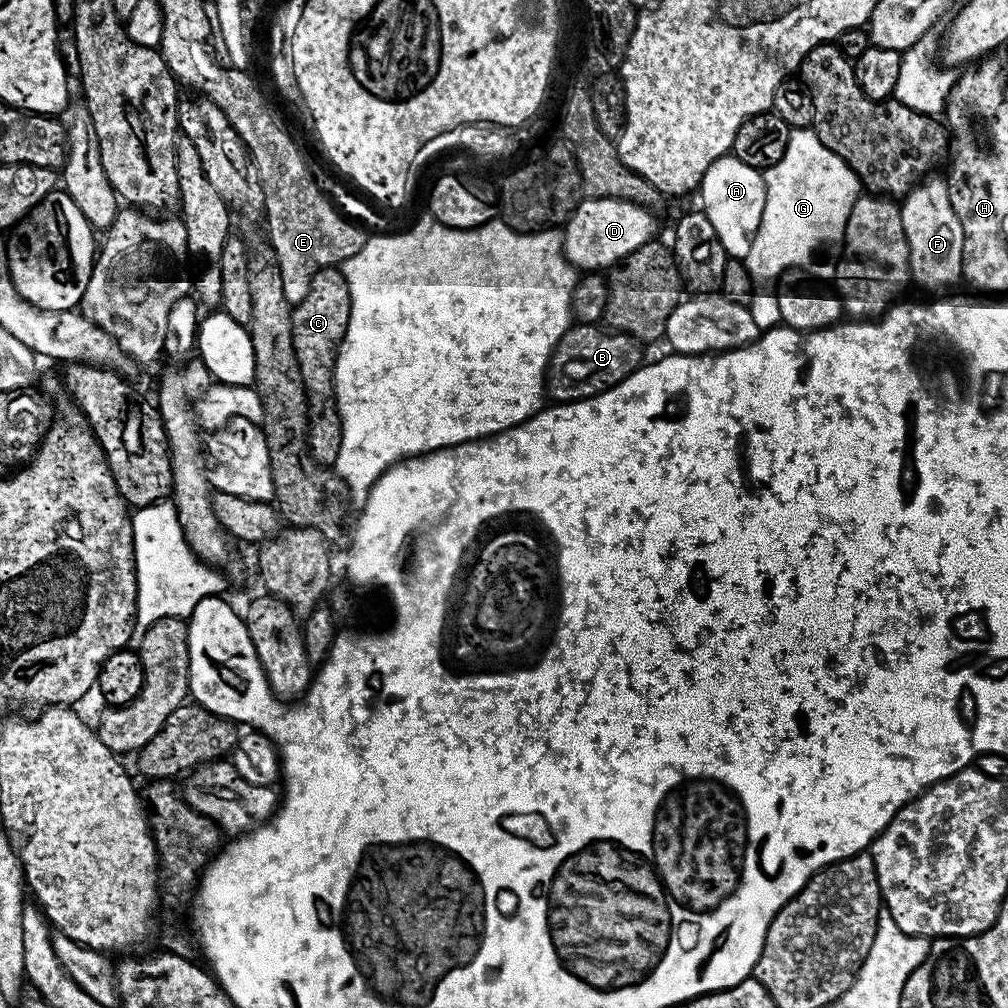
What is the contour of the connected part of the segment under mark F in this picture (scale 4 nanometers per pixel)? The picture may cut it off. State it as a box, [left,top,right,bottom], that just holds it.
[900,175,964,288]

